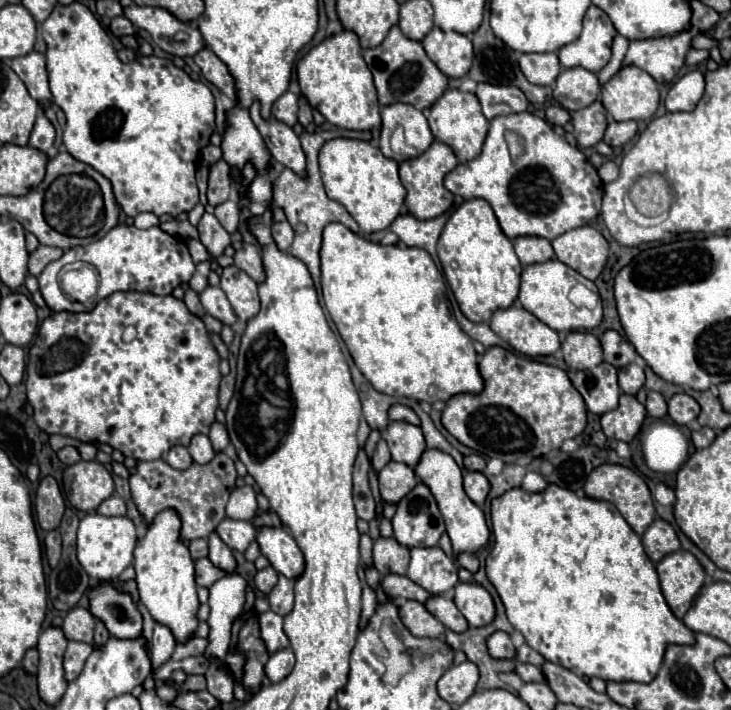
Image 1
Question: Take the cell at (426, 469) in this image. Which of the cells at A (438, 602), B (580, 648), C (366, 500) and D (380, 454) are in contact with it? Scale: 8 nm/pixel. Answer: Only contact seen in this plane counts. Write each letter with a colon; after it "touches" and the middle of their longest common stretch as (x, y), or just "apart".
A: apart
B: touches (491, 538)
C: apart
D: apart

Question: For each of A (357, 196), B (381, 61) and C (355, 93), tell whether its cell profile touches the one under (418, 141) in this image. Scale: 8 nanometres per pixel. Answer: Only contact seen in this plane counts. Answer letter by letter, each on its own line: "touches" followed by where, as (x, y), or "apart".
A: touches (384, 154)
B: touches (405, 103)
C: touches (380, 117)

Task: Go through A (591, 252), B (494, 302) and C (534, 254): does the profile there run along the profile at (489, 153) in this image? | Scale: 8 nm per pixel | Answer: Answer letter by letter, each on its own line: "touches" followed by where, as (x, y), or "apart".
A: touches (571, 229)
B: touches (494, 214)
C: touches (532, 235)

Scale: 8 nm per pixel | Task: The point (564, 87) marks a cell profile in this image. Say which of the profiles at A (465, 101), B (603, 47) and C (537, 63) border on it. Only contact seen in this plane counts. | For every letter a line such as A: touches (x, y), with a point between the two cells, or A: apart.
A: apart
B: touches (580, 67)
C: touches (556, 78)

